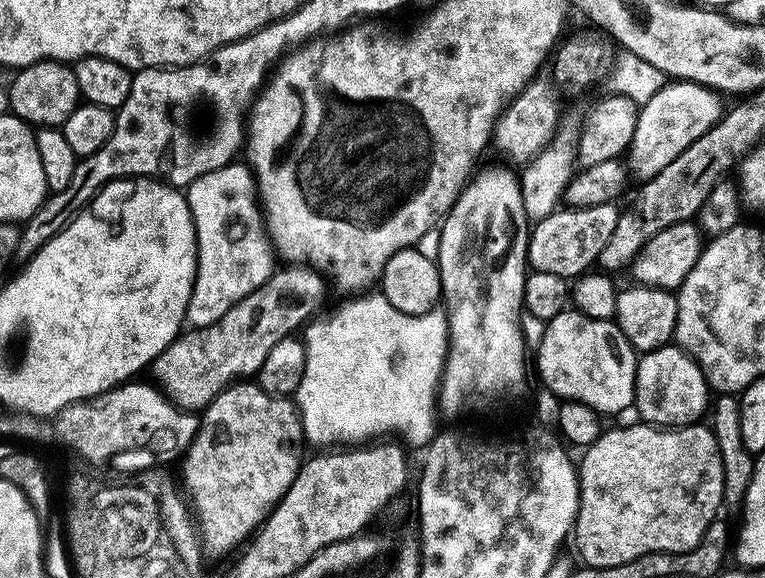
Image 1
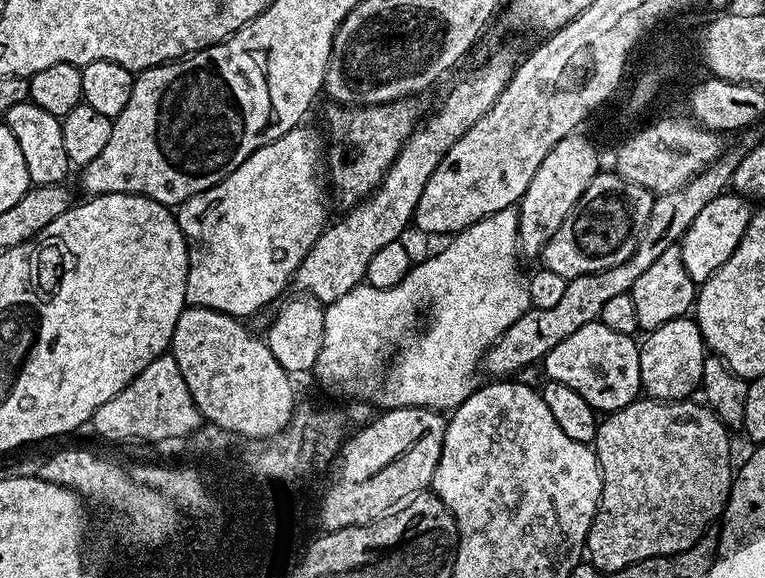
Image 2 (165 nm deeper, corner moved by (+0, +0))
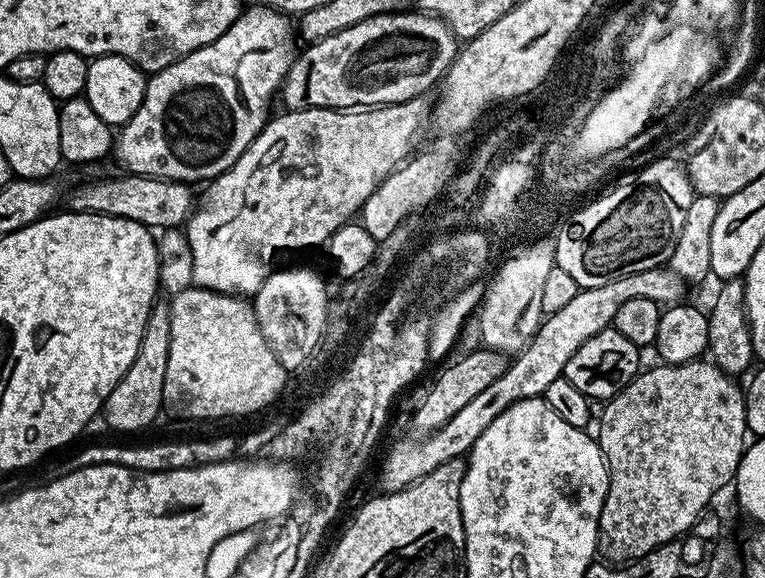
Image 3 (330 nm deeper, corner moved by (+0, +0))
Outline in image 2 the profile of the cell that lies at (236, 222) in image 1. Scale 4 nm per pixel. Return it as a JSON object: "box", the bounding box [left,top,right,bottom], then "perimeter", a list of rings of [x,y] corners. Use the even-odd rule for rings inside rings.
{"box":[179,126,329,318],"perimeter":[[[305,126],[291,128],[273,144],[262,146],[238,170],[222,182],[194,194],[179,205],[180,229],[188,243],[188,277],[185,301],[198,308],[224,312],[228,316],[248,318],[264,308],[295,277],[298,266],[329,223],[324,205],[324,188],[316,181],[316,159],[321,159],[322,144]]]}

